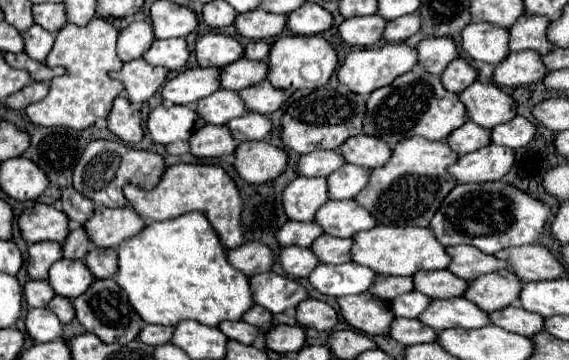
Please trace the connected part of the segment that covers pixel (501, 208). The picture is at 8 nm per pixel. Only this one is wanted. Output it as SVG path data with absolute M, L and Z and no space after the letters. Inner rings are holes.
M505 182L459 184L449 192L449 196L445 196L439 210L431 218L429 228L443 246L469 244L485 254L495 254L503 248L537 242L549 214L551 210L543 202L533 200L529 194Z

